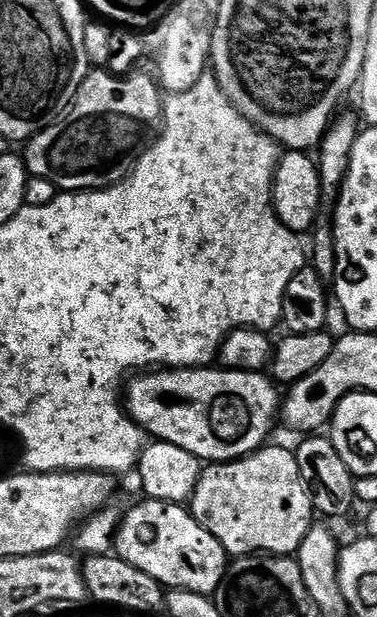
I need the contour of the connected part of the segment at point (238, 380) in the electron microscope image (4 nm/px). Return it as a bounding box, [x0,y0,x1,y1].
[123,367,279,463]

